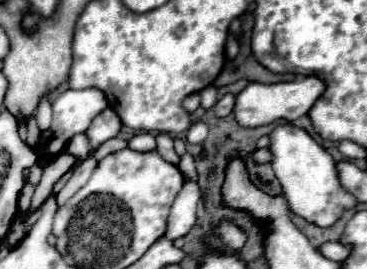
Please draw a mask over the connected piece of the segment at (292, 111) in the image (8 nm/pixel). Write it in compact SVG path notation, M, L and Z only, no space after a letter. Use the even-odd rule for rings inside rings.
M306 76L306 78L298 78L294 82L280 82L280 84L260 84L260 82L250 82L238 96L236 96L236 108L234 108L234 116L238 120L238 124L254 128L254 126L262 126L262 124L272 124L278 120L296 120L304 114L310 112L310 108L314 106L314 102L324 94L326 90L326 82L322 82L320 78L314 76Z

